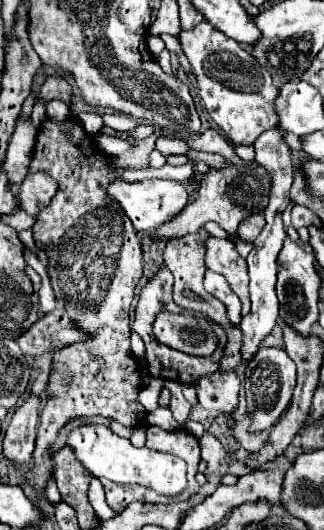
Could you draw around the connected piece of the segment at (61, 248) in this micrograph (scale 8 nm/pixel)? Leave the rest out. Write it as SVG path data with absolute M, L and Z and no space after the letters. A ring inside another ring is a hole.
M74 116L66 122L56 120L44 120L38 136L36 146L32 152L30 172L46 172L58 182L58 192L52 198L52 202L42 208L36 216L34 224L34 238L44 246L44 252L48 254L48 276L52 282L52 290L56 294L56 302L72 316L78 330L88 334L90 338L80 344L68 344L60 350L52 350L52 368L50 368L50 380L46 388L46 404L40 412L40 428L36 438L36 450L34 450L34 486L36 490L42 490L46 486L46 480L52 476L52 460L46 448L56 440L58 430L72 418L82 416L104 416L114 418L124 426L138 426L146 418L144 406L138 402L138 392L142 388L142 376L138 372L136 356L130 350L130 322L128 322L128 310L134 296L134 288L138 280L142 278L142 248L138 234L132 226L132 222L124 216L124 210L108 200L106 186L114 180L112 170L114 168L138 168L148 166L148 154L154 150L154 142L162 132L154 132L148 140L140 140L126 136L126 132L120 132L118 136L124 140L130 140L136 144L134 152L126 152L124 156L106 156L94 150L94 144L90 144L90 136L84 132L78 122L74 122ZM82 144L88 144L94 150L94 156L88 158L82 152Z

